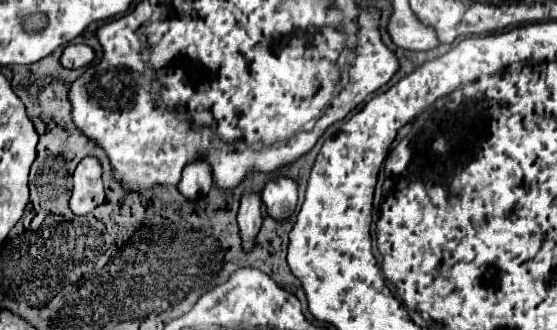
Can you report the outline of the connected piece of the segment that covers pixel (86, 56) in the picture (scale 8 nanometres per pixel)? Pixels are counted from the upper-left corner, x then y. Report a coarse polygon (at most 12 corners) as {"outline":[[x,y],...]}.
{"outline":[[67,45],[61,65],[81,69],[93,63],[89,45]]}

